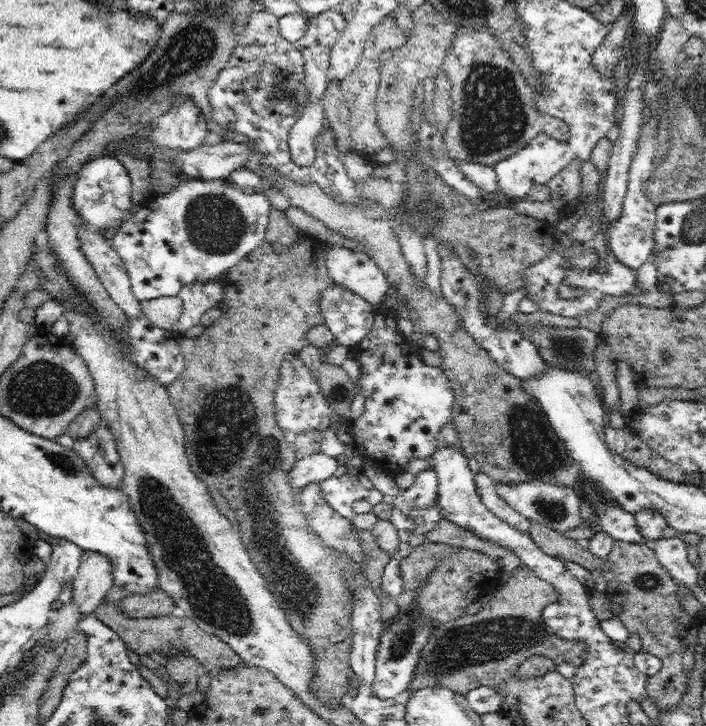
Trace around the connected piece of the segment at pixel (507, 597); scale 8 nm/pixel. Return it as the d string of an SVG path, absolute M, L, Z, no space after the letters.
M521 564L510 572L506 583L502 584L492 598L487 602L490 605L488 618L470 618L468 613L447 623L442 623L438 628L431 629L417 670L413 676L412 683L408 686L410 696L420 690L420 688L436 688L442 686L453 692L460 692L466 696L468 692L480 686L490 686L494 688L506 680L510 680L516 673L520 664L528 660L530 656L546 656L556 664L560 662L572 662L577 668L585 664L586 643L584 641L574 641L564 639L550 628L545 626L542 618L544 607L553 601L558 600L558 589L554 585L540 578L530 567Z

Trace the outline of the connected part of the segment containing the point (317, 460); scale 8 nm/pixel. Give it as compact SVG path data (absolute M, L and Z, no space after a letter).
M323 453L312 454L310 457L297 460L287 472L288 482L294 488L303 488L306 484L321 483L332 476L337 469L336 458Z

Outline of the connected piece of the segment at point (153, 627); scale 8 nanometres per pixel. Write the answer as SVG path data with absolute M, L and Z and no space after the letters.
M106 600L100 603L93 613L106 626L110 627L125 642L127 648L130 648L136 654L153 656L192 656L196 657L201 665L201 672L209 673L210 676L224 672L226 670L236 670L240 666L246 666L246 663L240 661L234 649L220 640L216 635L208 634L203 628L200 628L195 620L188 616L181 618L166 615L156 616L156 618L132 618L125 614L119 607L119 603L108 605Z

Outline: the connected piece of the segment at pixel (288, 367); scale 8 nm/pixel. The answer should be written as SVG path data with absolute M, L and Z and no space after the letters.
M289 357L281 362L278 384L274 393L274 416L281 428L298 433L304 431L327 430L339 418L339 414L334 412L321 393L316 375L297 357Z

